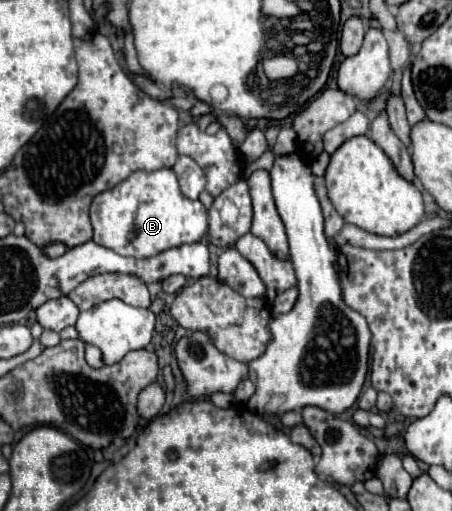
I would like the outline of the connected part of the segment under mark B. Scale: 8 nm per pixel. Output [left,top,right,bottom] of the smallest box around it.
[90,169,208,259]

